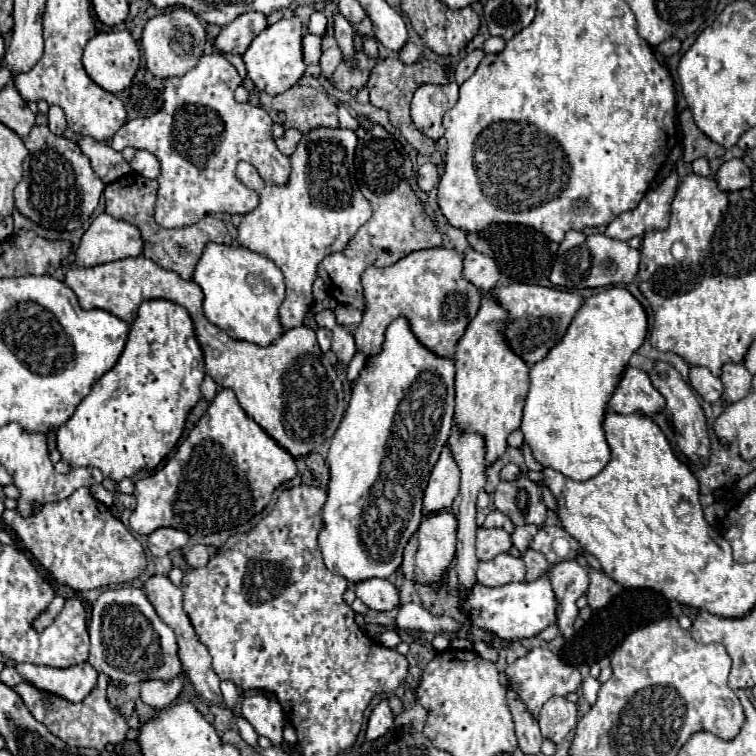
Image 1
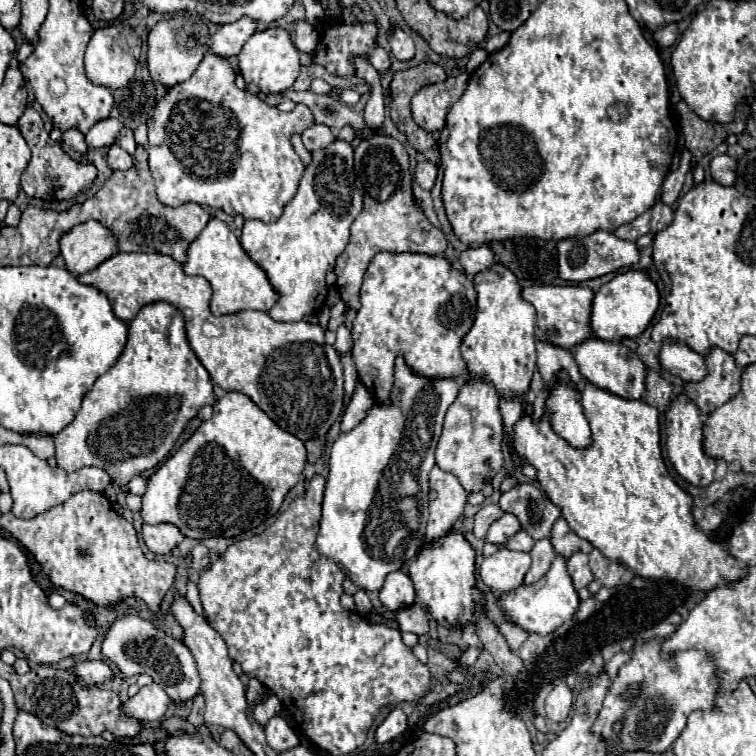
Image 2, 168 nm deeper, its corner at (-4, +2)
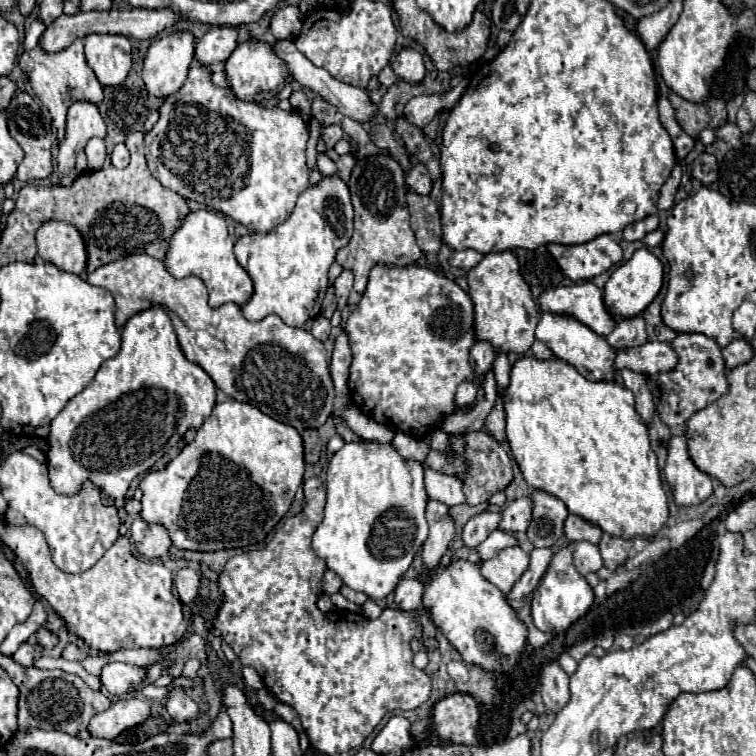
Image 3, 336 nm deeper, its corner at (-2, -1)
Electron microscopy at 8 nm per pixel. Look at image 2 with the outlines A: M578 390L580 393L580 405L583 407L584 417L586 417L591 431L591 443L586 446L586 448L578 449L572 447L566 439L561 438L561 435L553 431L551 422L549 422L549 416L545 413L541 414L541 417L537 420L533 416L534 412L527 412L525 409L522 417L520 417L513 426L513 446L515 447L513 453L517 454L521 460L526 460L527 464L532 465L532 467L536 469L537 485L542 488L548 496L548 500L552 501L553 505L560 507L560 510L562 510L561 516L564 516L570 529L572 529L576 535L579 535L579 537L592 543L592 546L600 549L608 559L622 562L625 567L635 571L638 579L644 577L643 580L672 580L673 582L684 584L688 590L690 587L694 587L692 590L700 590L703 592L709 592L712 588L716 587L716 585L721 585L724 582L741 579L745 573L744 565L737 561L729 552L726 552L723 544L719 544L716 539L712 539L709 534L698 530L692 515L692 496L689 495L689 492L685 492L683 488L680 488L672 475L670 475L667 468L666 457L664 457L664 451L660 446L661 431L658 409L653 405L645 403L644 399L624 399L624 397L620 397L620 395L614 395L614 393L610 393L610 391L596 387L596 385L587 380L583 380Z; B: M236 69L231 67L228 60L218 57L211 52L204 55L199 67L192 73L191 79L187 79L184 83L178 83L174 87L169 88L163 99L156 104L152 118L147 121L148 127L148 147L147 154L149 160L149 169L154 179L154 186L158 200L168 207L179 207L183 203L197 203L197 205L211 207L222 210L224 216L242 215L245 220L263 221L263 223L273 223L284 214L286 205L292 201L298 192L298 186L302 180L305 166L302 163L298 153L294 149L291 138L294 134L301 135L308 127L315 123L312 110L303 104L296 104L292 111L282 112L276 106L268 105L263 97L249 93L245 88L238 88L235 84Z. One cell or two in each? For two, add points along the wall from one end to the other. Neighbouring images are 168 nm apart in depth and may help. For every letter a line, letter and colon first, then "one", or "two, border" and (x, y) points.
A: one
B: one

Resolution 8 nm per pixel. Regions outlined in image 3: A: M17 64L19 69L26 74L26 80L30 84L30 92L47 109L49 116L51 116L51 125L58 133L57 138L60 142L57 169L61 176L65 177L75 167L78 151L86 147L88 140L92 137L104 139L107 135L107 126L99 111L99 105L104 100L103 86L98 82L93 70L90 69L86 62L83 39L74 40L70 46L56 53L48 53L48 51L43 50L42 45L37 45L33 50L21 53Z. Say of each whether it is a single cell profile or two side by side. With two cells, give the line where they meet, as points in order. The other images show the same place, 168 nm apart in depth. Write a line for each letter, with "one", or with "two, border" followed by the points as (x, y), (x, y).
A: two, border (98, 105), (89, 101), (76, 101), (67, 110), (65, 137), (61, 143)

